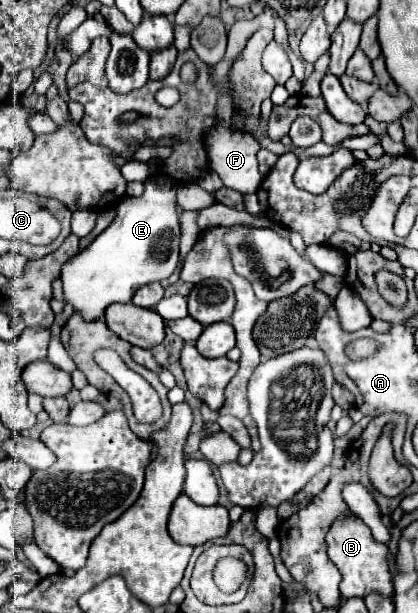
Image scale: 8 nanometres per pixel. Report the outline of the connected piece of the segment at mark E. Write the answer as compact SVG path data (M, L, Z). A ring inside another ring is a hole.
M163 177L159 181L145 181L145 193L141 197L131 197L117 205L115 221L95 237L95 241L73 255L61 267L63 281L63 297L65 303L73 307L75 313L83 317L83 321L95 321L105 315L105 309L113 303L129 303L133 293L153 281L165 281L177 269L179 261L179 209L177 209L177 185Z

